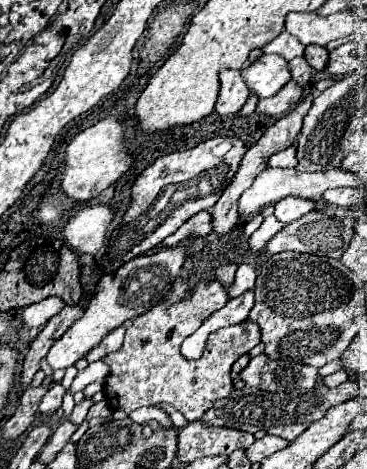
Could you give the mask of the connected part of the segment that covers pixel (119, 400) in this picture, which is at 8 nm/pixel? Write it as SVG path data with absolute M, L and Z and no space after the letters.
M211 280L197 284L195 290L191 290L191 298L185 298L179 306L171 306L171 310L155 306L147 314L137 316L125 332L123 348L103 360L111 366L111 372L105 378L105 398L109 408L119 408L129 414L141 406L165 402L175 406L189 422L193 422L201 418L215 400L227 396L233 390L233 380L229 376L231 366L239 356L259 344L259 328L253 322L245 320L211 334L211 342L199 360L185 360L179 352L181 342L197 330L197 324L201 324L203 318L219 306L225 306L225 302L225 288L217 280Z

